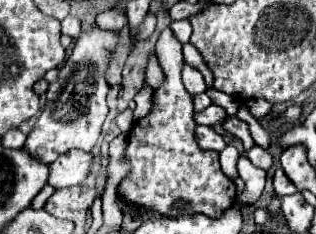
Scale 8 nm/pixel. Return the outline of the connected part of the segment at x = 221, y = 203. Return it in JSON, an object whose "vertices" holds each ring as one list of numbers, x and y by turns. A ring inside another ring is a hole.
{"vertices":[[169,28,161,32,155,52,165,74,165,82,153,90,153,106,149,114,137,120,127,136,123,158,129,160,131,168,119,182,117,194,119,198,127,200,133,210,153,210,169,218,177,218,181,214,203,214,209,218,219,218,235,204,235,182,223,174,217,152,199,152,199,146,195,144,197,124,193,120,191,94,181,82,181,42],[177,200,183,200,187,204,183,208,175,208,173,204]]}

